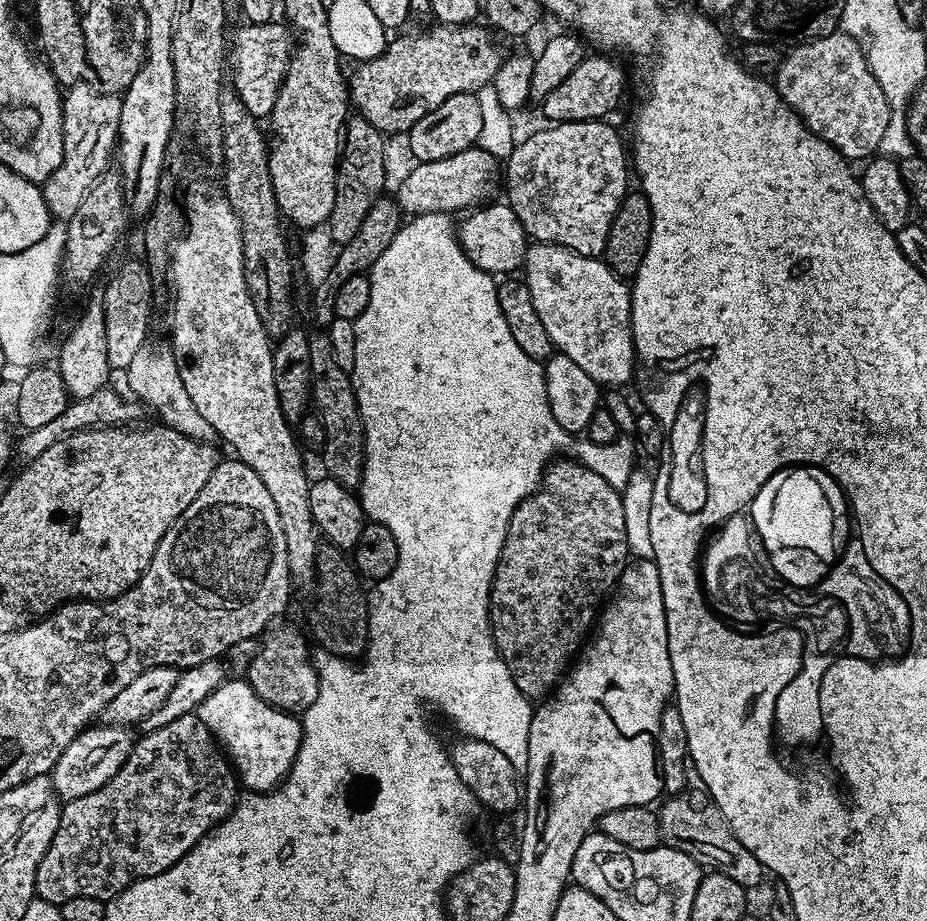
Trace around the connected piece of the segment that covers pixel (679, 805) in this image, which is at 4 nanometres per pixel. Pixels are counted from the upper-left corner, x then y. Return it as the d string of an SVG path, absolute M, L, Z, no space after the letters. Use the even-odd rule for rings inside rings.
M692 770L687 773L687 786L678 793L669 795L659 805L660 839L669 848L676 848L682 854L690 854L705 869L715 870L734 878L746 890L753 890L760 884L760 879L766 876L766 869L758 862L742 842L733 834L728 820L718 810L712 801L712 796L700 784L700 776ZM695 786L696 788L693 788ZM665 803L665 804L664 804ZM664 804L664 805L663 805Z

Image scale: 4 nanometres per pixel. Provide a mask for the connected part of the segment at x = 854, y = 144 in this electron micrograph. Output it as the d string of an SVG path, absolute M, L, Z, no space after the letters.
M837 30L829 36L820 36L817 40L807 40L804 44L795 45L780 63L780 69L774 74L774 83L780 97L800 115L805 126L815 136L833 144L845 160L864 162L879 149L892 111L886 102L886 94L882 94L882 86L878 86L870 70L860 41L853 36L847 36L843 30Z

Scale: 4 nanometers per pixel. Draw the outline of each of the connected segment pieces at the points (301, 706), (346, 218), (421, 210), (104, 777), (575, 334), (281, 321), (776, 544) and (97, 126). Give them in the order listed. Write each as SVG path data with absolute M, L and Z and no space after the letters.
M273 627L263 637L262 650L254 658L254 662L250 663L246 679L254 694L262 698L262 702L283 712L302 714L310 706L314 706L322 676L317 665L315 668L308 657L308 644L304 641L303 634L296 628L280 627Z
M359 114L347 117L342 128L342 155L336 166L336 193L334 210L327 218L327 226L337 246L344 245L358 233L362 220L366 218L384 188L384 140L385 133L379 132Z
M478 146L459 151L450 158L436 159L434 162L419 161L399 184L394 201L401 213L409 217L426 213L457 214L481 207L493 196L498 182L496 173L501 173L501 165L495 156Z
M105 724L97 726L90 726L80 732L70 746L66 746L51 770L52 788L61 801L74 801L100 789L118 772L132 752L134 738L130 736L131 731L127 727Z
M539 242L529 243L526 254L524 255L524 266L522 269L522 279L530 290L530 298L534 302L534 310L538 310L538 318L542 318L542 326L546 326L546 334L550 334L550 342L553 349L559 355L570 358L570 362L576 363L581 370L586 370L594 382L608 390L620 390L625 386L631 385L634 380L636 370L636 351L632 346L632 294L629 285L621 277L610 270L610 266L604 263L603 259L595 256L579 256L576 252L571 252L568 248L563 248L557 244L541 244Z
M221 91L220 110L224 127L222 191L240 223L246 286L269 337L279 338L293 323L292 304L288 301L288 252L284 249L284 238L280 234L282 213L276 204L274 186L270 182L266 136L264 140L256 125L259 124L257 117L246 110L236 91Z
M790 462L786 464L788 470L778 472L778 476L765 477L762 487L752 492L749 500L744 501L738 512L750 522L752 534L764 534L764 572L776 564L781 572L796 572L800 568L800 555L804 552L832 552L832 546L840 534L844 534L844 504L840 502L840 496L847 498L847 489L844 488L844 480L838 476L832 476L830 470L828 476L818 468L808 468L808 462Z
M91 83L75 84L67 89L62 96L64 109L64 153L62 162L54 174L42 185L44 201L49 213L57 221L67 222L82 206L82 198L94 186L100 175L109 169L108 158L113 157L114 147L118 142L120 130L119 95L97 90Z

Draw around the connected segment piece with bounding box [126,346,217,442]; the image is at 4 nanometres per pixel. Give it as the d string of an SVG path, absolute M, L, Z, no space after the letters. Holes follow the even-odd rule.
M145 346L134 354L134 362L126 369L128 376L128 388L137 396L137 401L145 400L158 415L165 425L174 431L188 436L192 440L212 442L217 439L215 430L198 414L194 402L190 402L190 394L186 394L186 388L182 386L182 380L176 369L176 362L167 351L159 352L156 348ZM140 399L140 400L139 400Z

